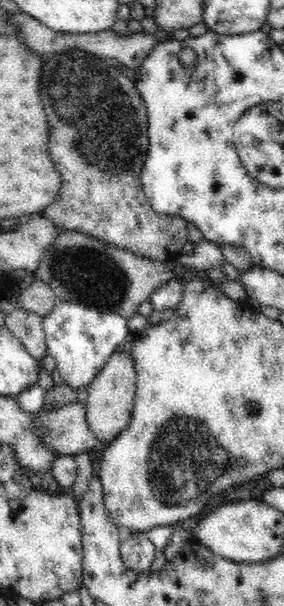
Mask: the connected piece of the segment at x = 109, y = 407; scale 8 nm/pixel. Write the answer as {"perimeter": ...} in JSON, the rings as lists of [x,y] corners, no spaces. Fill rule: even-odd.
{"perimeter":[[[121,348],[111,355],[101,372],[98,372],[87,388],[87,423],[97,441],[106,447],[109,443],[113,443],[115,438],[130,424],[136,396],[135,386],[136,372],[131,353],[128,349]]]}

